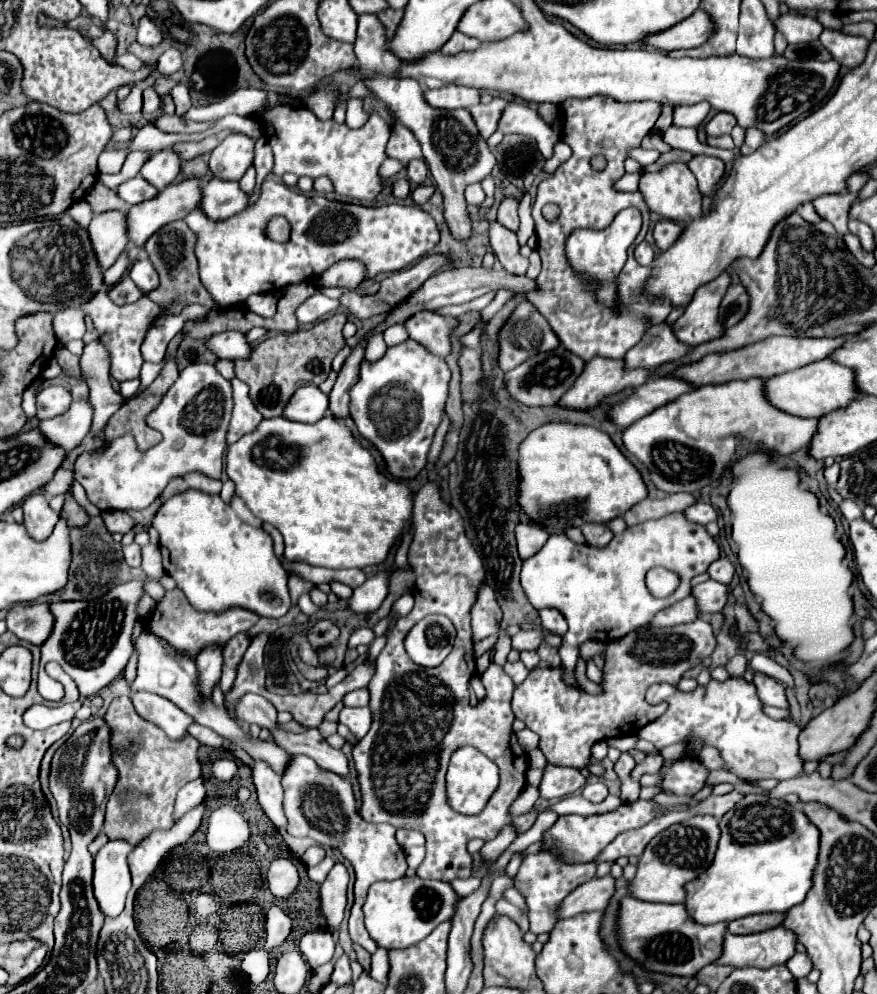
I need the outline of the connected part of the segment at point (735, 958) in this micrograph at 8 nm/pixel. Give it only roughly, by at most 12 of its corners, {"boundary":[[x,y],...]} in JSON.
{"boundary":[[780,926],[726,934],[714,964],[772,968],[794,956],[796,936]]}

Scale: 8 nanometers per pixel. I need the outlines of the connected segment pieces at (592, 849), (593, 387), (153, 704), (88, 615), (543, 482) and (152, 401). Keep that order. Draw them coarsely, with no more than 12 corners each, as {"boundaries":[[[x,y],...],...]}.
{"boundaries":[[[656,802],[560,816],[544,846],[566,862],[592,862],[620,832],[648,824]],[[592,358],[560,406],[590,408],[636,388],[654,370],[616,358]],[[138,692],[140,718],[162,728],[170,740],[188,736],[196,722],[170,700]],[[142,582],[94,600],[50,604],[56,624],[42,644],[40,694],[62,686],[58,662],[82,696],[126,666]],[[550,422],[518,450],[518,508],[550,534],[646,498],[610,436]],[[176,356],[144,392],[124,400],[104,428],[104,444],[132,434],[138,450],[162,440],[146,424],[178,376]]]}

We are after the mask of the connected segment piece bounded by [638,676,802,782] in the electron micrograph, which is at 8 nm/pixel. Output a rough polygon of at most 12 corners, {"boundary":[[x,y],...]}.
{"boundary":[[730,676],[668,702],[638,734],[658,750],[714,746],[740,780],[802,776],[800,726],[766,716],[754,682]]}

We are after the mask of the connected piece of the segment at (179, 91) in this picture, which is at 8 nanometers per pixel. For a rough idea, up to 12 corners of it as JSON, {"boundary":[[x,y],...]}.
{"boundary":[[178,84],[170,90],[176,114],[184,116],[192,108],[188,86]]}

